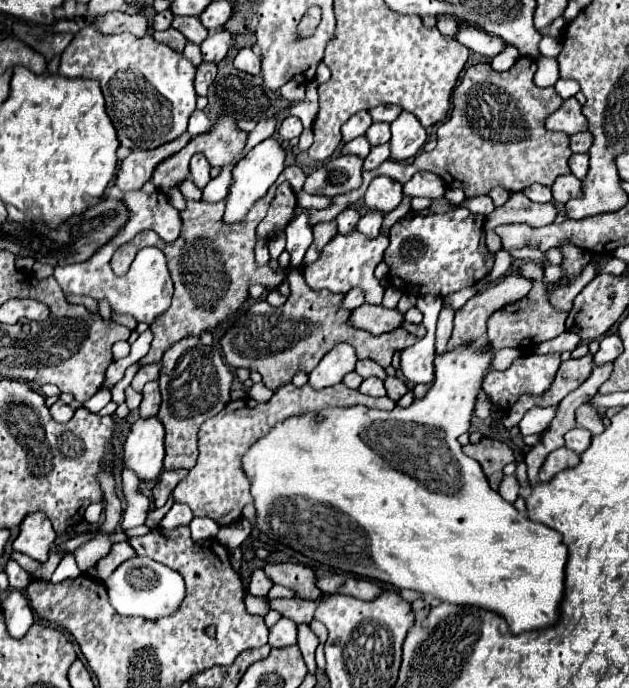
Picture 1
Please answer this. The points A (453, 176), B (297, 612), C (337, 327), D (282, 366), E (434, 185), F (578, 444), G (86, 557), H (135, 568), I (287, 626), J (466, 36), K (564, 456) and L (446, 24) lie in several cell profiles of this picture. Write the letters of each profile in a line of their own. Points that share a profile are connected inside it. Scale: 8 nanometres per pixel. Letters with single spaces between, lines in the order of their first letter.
A
B
C D
E
F
G
H
I
J
K
L

